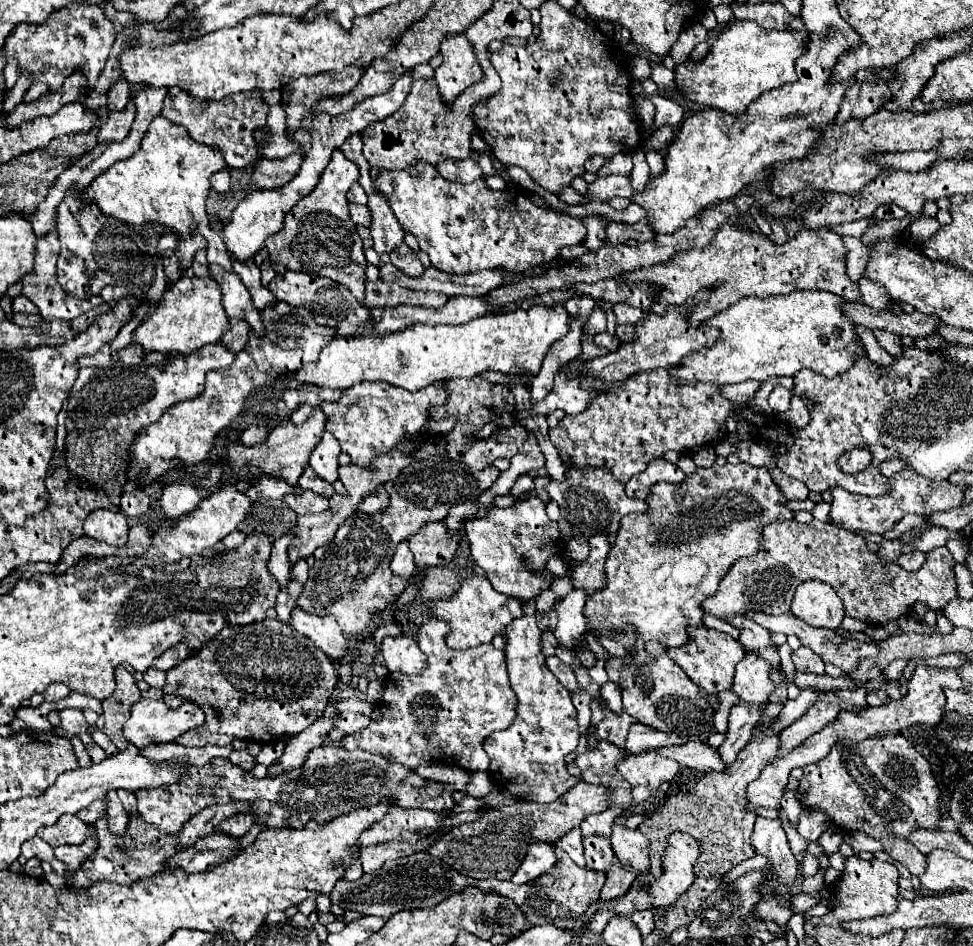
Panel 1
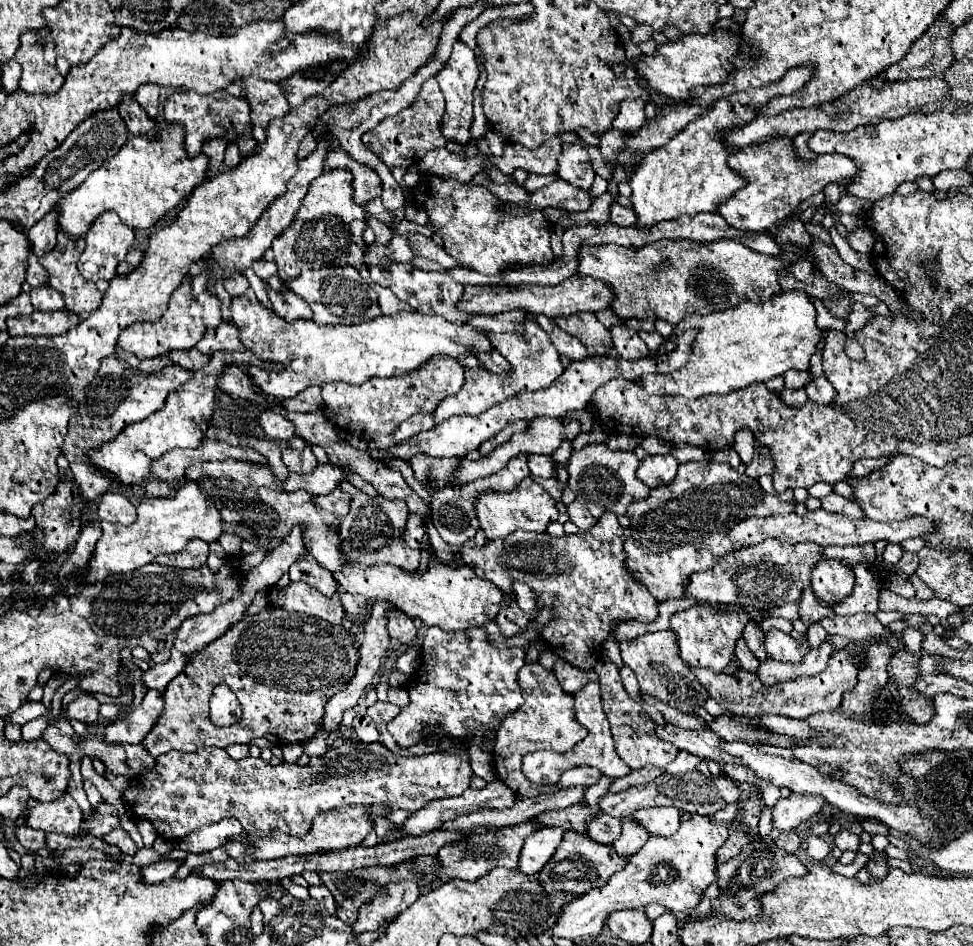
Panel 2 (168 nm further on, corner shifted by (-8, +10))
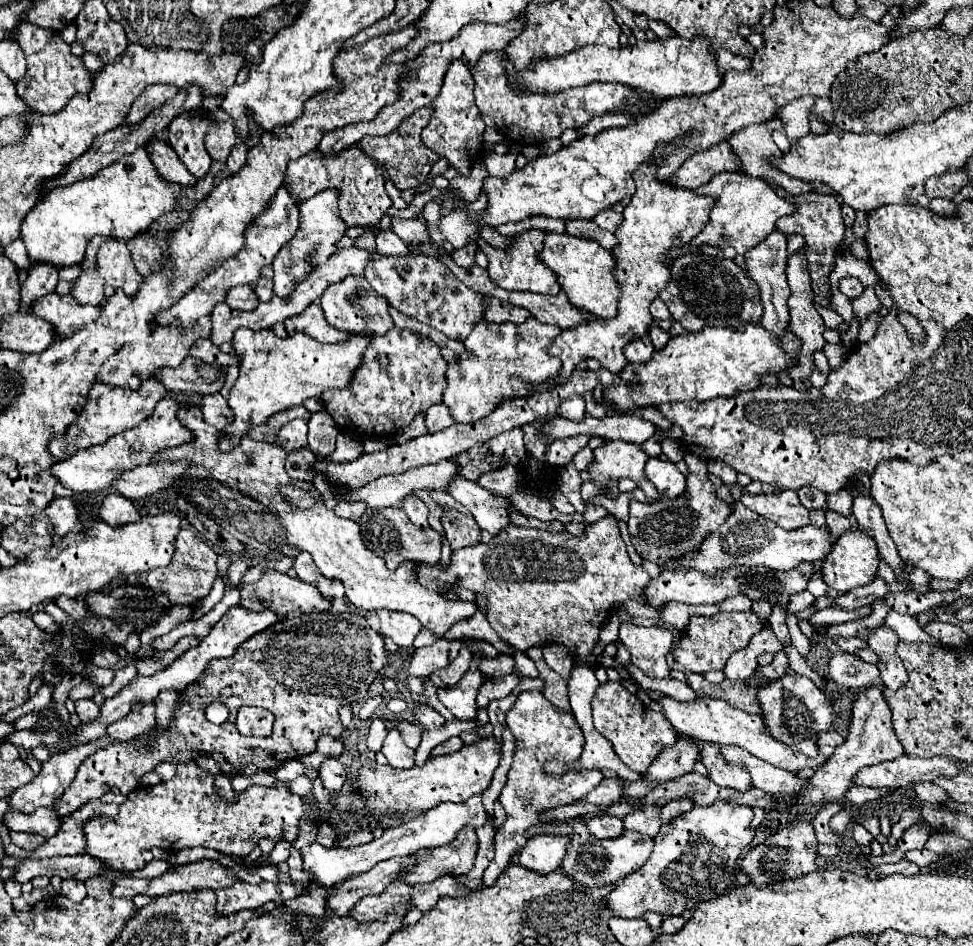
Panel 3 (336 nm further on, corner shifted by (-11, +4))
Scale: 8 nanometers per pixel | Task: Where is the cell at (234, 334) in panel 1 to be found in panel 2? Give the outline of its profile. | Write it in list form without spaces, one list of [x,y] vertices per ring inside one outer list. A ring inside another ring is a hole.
[[[221,323],[217,329],[209,329],[209,333],[205,333],[205,337],[195,347],[205,355],[213,355],[215,351],[243,351],[245,349],[239,341],[237,327],[233,327],[231,323],[229,325]]]

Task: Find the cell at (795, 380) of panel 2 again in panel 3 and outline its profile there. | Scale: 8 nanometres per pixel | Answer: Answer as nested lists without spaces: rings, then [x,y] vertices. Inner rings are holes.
[[[806,247],[798,249],[796,253],[788,255],[788,267],[786,267],[786,275],[788,275],[788,285],[790,285],[790,299],[788,299],[788,309],[790,309],[790,329],[800,337],[802,341],[802,349],[798,355],[798,365],[794,367],[794,371],[790,373],[790,377],[794,381],[802,381],[808,379],[810,373],[814,371],[814,353],[824,349],[826,341],[822,337],[824,333],[824,321],[820,317],[820,313],[814,309],[814,291],[812,291],[812,283],[810,283],[810,275],[808,275],[808,263],[806,263]]]

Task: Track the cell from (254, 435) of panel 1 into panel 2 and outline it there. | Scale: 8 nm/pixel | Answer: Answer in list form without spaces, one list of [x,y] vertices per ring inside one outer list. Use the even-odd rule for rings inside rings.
[[[271,409],[261,411],[259,415],[259,425],[265,431],[267,437],[279,441],[279,443],[287,443],[289,439],[295,437],[295,429],[293,423],[289,419],[285,419],[281,413],[275,413]]]

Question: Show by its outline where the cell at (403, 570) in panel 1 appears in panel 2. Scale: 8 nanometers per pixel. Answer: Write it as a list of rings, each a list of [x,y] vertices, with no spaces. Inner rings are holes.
[[[409,513],[407,517],[407,527],[405,527],[405,541],[409,547],[417,549],[421,545],[421,539],[425,535],[425,525],[423,525],[423,517],[421,515],[415,515],[415,513]]]

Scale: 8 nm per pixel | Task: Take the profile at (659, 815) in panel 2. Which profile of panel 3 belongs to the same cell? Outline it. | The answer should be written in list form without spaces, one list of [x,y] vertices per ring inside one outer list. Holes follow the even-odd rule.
[[[676,799],[676,801],[668,803],[668,807],[664,807],[660,811],[660,821],[662,821],[662,825],[668,825],[672,819],[676,819],[678,815],[682,815],[682,813],[686,813],[690,809],[692,809],[692,803],[688,799]]]

